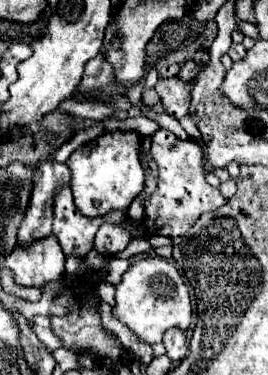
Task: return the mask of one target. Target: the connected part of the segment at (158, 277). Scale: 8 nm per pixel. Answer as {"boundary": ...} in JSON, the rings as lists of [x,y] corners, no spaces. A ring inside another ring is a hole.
{"boundary":[[[145,258],[133,262],[117,284],[115,300],[117,306],[113,308],[113,314],[147,344],[161,342],[163,334],[173,326],[181,326],[183,330],[187,330],[191,324],[193,306],[189,288],[183,282],[179,270],[163,258]]]}

